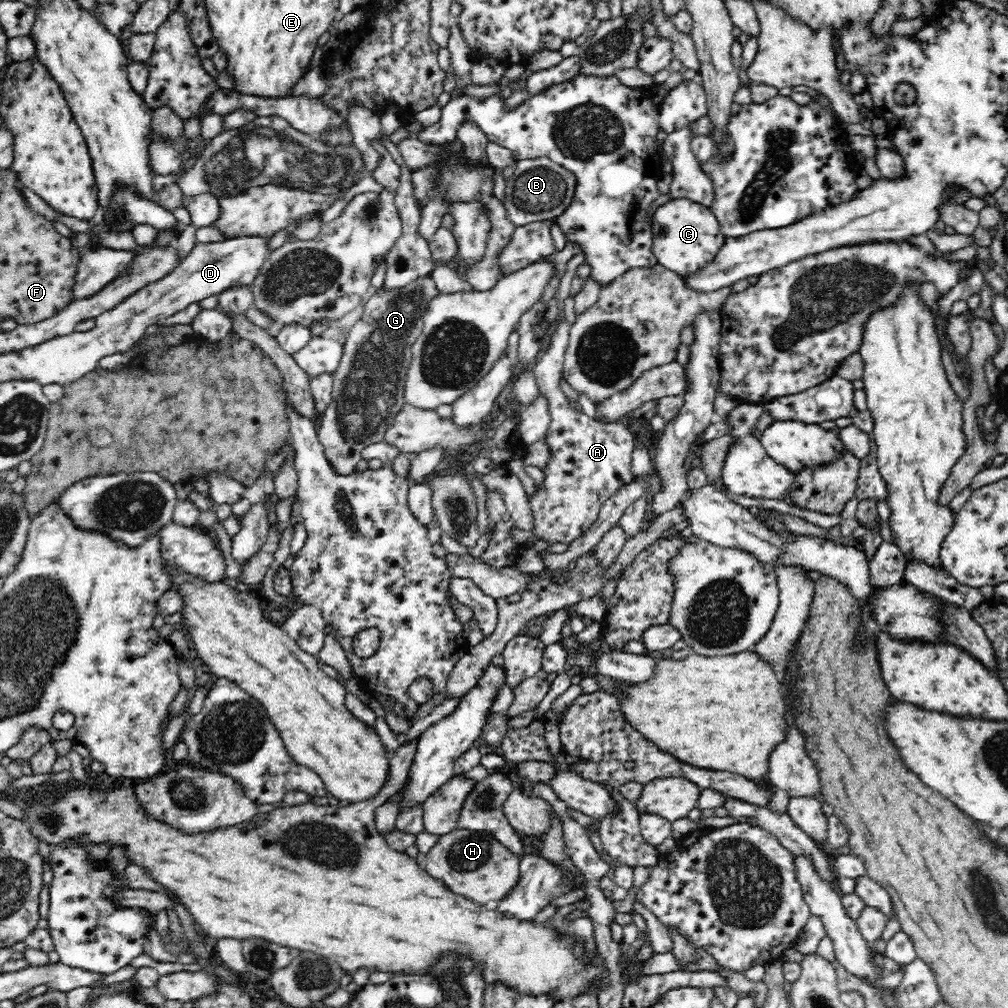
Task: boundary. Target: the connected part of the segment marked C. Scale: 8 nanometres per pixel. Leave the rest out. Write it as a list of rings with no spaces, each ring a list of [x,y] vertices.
[[[671,198],[658,206],[652,216],[652,229],[653,254],[658,263],[682,278],[712,262],[727,239],[720,231],[719,220],[712,208],[694,202],[691,198]]]

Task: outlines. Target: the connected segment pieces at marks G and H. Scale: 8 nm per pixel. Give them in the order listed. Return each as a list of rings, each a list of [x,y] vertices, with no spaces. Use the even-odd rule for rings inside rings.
[[[431,274],[423,276],[422,278],[416,278],[414,282],[410,282],[410,284],[406,284],[406,286],[392,287],[390,288],[390,290],[383,286],[380,289],[375,290],[372,298],[370,298],[370,300],[368,300],[368,302],[366,302],[366,305],[364,306],[364,312],[360,318],[360,322],[356,323],[352,327],[352,330],[350,330],[350,334],[348,334],[348,338],[343,345],[343,354],[340,360],[340,365],[337,367],[337,370],[332,374],[332,378],[334,379],[332,402],[329,402],[329,405],[323,412],[320,428],[317,432],[317,439],[323,446],[324,456],[326,457],[328,464],[332,467],[333,472],[336,473],[338,476],[348,476],[348,474],[356,472],[356,464],[358,464],[361,459],[361,450],[369,444],[374,444],[375,442],[382,441],[385,432],[388,430],[388,426],[390,426],[390,424],[395,421],[394,417],[396,416],[396,414],[398,414],[399,410],[402,408],[402,405],[405,403],[404,385],[406,382],[409,367],[411,366],[412,344],[414,344],[415,340],[420,336],[420,333],[423,331],[423,318],[424,314],[428,312],[428,306],[430,306],[432,300],[435,300],[440,296],[441,293],[436,289],[436,284]]]
[[[454,829],[434,842],[426,854],[424,870],[429,877],[442,882],[452,894],[474,904],[494,904],[503,899],[516,884],[520,857],[506,849],[483,830]]]

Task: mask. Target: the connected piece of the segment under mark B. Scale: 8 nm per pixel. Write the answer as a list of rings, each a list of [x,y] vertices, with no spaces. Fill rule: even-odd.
[[[548,157],[516,159],[514,173],[505,180],[506,190],[504,190],[502,204],[506,219],[514,227],[544,220],[544,211],[552,207],[552,202],[560,206],[568,206],[574,196],[575,182],[575,176],[569,170]]]

